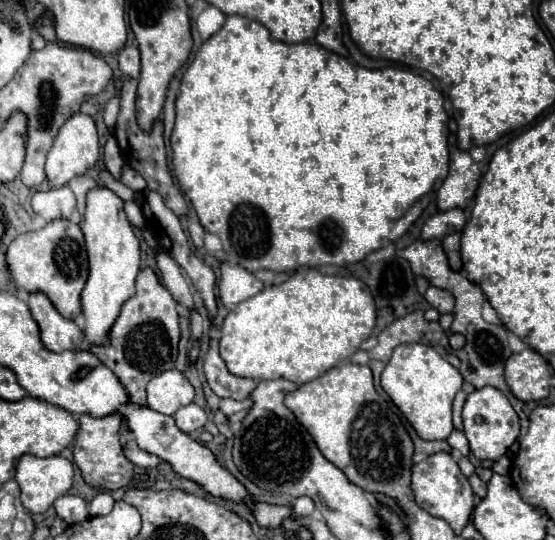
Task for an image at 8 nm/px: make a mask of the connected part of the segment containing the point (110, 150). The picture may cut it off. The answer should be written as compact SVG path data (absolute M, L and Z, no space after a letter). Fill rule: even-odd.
M110 135L106 147L104 147L104 161L106 161L106 169L112 173L112 177L116 181L120 181L120 171L122 171L122 165L124 165L124 157L120 153L120 147L118 147L118 141L114 135Z

